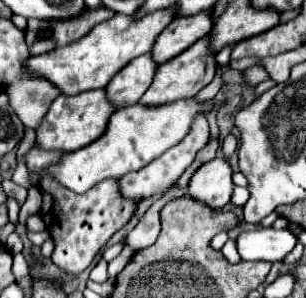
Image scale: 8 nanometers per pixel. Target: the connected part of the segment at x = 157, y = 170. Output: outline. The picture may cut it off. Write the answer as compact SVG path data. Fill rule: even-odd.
M197 116L195 118L195 124L191 128L191 132L173 148L169 148L165 154L161 154L159 158L155 158L151 164L147 164L145 168L137 170L137 172L131 172L131 174L125 174L119 182L121 182L121 192L123 196L127 198L151 198L155 196L157 192L163 192L167 188L171 188L177 178L183 174L183 170L193 162L195 154L207 144L209 140L209 126L207 126L207 120L203 116Z

